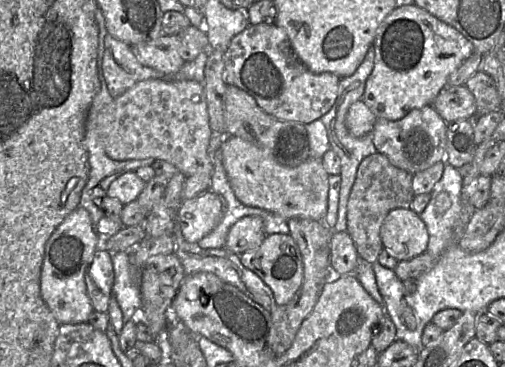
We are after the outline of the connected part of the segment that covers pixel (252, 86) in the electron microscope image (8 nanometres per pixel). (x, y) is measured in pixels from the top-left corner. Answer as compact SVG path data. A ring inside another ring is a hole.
M272 24L249 25L235 35L224 52L224 82L245 91L267 114L309 124L320 119L336 101L341 80L330 72L313 73L294 52L286 31Z

